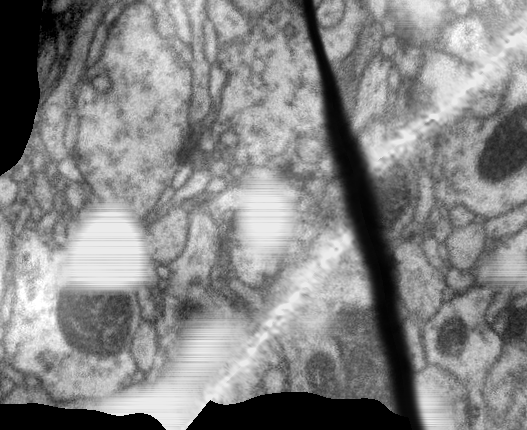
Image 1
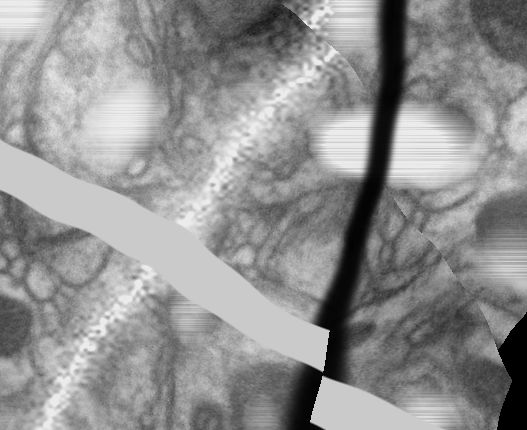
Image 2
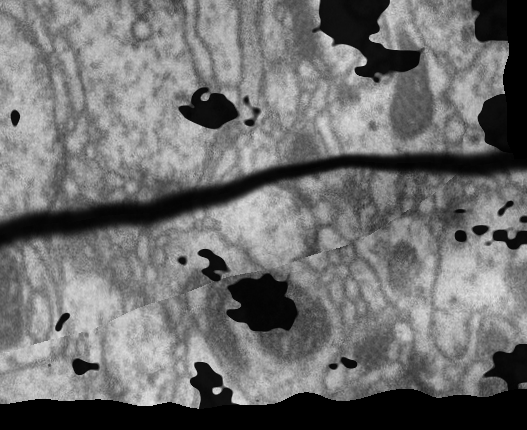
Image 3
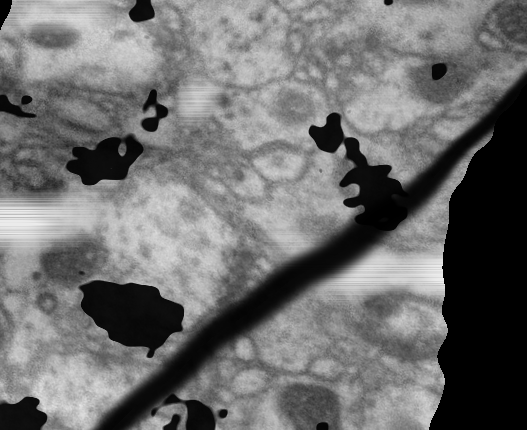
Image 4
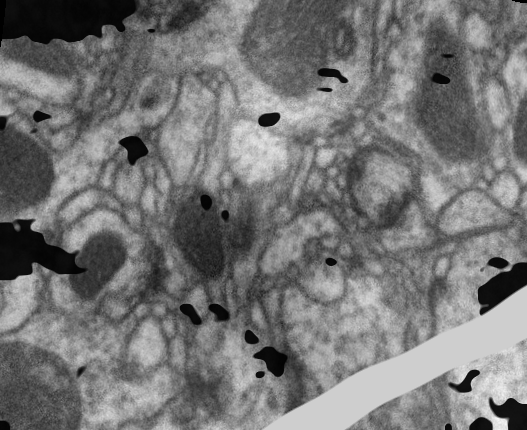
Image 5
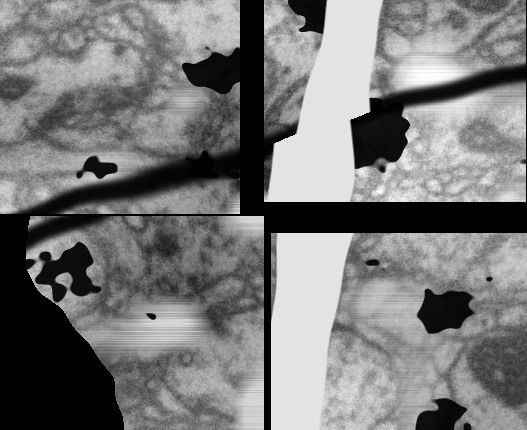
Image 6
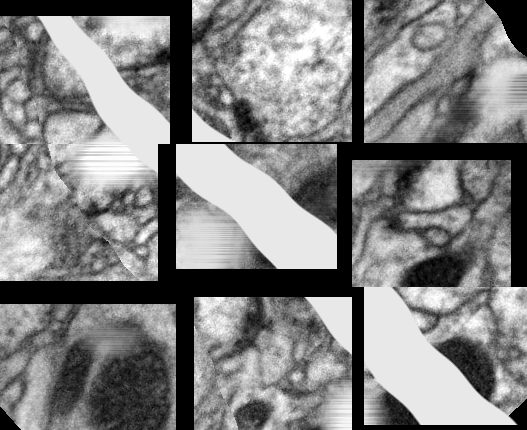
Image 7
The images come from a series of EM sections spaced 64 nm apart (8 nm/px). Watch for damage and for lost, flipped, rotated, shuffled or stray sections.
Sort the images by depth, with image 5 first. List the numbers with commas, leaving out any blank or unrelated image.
5, 2, 1, 7, 3, 6, 4

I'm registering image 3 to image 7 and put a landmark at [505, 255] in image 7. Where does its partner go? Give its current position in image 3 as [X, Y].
[439, 34]

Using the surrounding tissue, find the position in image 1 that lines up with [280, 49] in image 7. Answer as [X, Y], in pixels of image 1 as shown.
[264, 102]

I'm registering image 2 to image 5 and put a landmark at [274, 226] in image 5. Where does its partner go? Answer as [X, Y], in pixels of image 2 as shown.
[320, 192]

